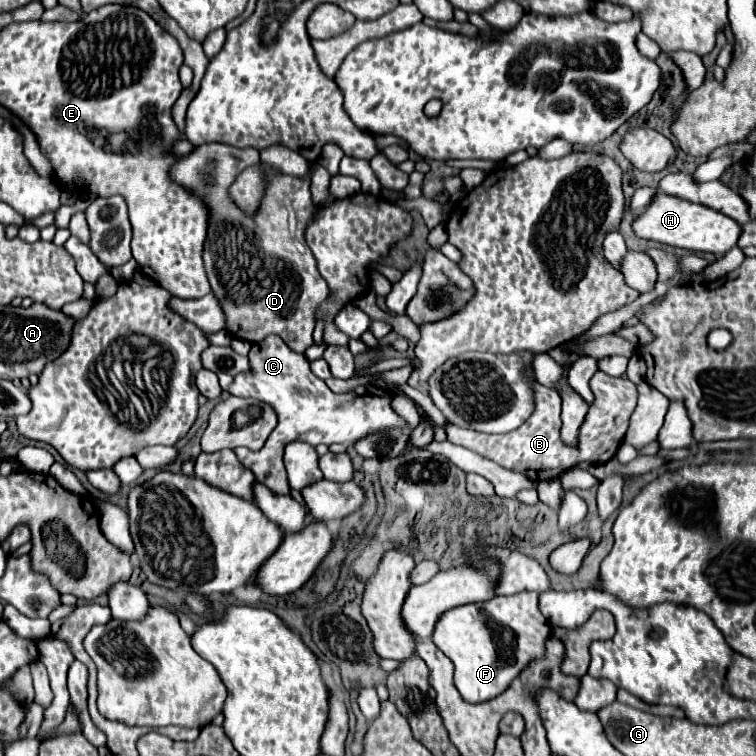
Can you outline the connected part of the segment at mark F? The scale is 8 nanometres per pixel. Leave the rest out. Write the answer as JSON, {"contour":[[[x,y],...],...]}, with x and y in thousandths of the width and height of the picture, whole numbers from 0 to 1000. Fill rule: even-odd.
{"contour":[[[685,783],[587,810],[571,847],[601,876],[601,905],[611,923],[622,931],[635,931],[661,921],[701,873],[717,868],[722,841],[730,841],[730,831],[712,807],[712,783]]]}

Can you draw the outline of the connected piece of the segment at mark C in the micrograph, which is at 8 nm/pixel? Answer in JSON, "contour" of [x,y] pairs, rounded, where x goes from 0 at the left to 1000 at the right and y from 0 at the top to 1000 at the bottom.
{"contour":[[[360,442],[347,452],[333,455],[331,460],[331,492],[317,492],[310,497],[307,511],[302,519],[307,524],[331,524],[344,532],[357,534],[368,548],[368,563],[354,577],[352,587],[341,598],[331,598],[328,593],[310,593],[310,601],[315,608],[336,624],[339,635],[347,638],[352,646],[368,653],[384,653],[384,640],[376,622],[376,593],[378,587],[389,582],[399,582],[410,590],[421,587],[468,587],[471,582],[479,582],[479,577],[489,577],[495,571],[508,571],[511,566],[532,566],[532,571],[540,571],[542,563],[532,550],[526,550],[516,540],[516,529],[521,521],[516,516],[508,516],[503,511],[487,508],[474,511],[466,519],[458,521],[442,521],[431,505],[421,503],[410,492],[410,479],[402,468],[389,466],[370,444]]]}

